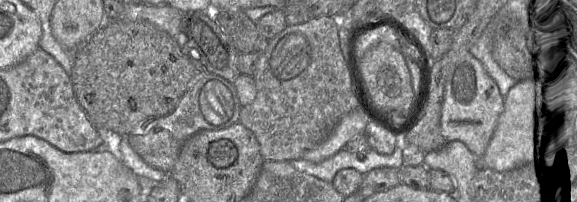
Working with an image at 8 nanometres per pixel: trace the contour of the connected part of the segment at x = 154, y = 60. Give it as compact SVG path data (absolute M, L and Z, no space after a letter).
M117 19L115 21L108 21L104 23L82 45L73 50L73 66L69 76L75 98L85 111L91 124L99 132L112 131L120 135L129 136L133 134L137 128L142 127L144 124L171 114L195 78L196 69L193 63L182 54L178 43L166 31L161 30L150 22L136 22L126 19Z

